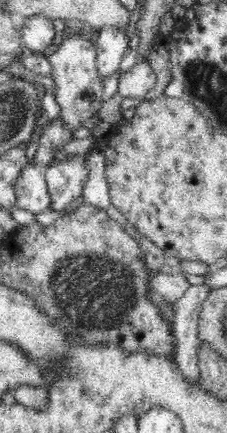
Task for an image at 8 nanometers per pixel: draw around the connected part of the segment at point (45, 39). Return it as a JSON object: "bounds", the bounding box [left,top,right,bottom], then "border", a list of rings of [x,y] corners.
{"bounds":[20,16,55,55],"border":[[[45,16],[26,17],[20,32],[26,52],[45,55],[55,35],[53,20]]]}

